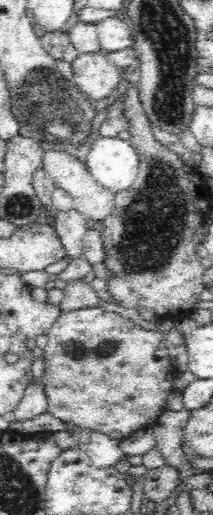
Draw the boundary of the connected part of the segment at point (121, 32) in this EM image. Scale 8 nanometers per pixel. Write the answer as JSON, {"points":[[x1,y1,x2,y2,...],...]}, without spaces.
{"points":[[115,16,97,23,96,29,100,47,109,53,132,48,134,45,132,27]]}

